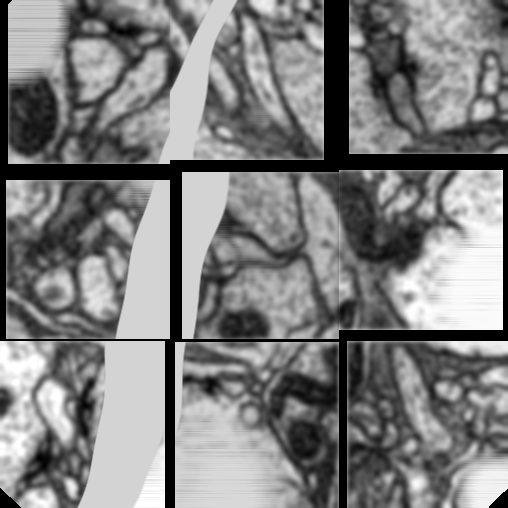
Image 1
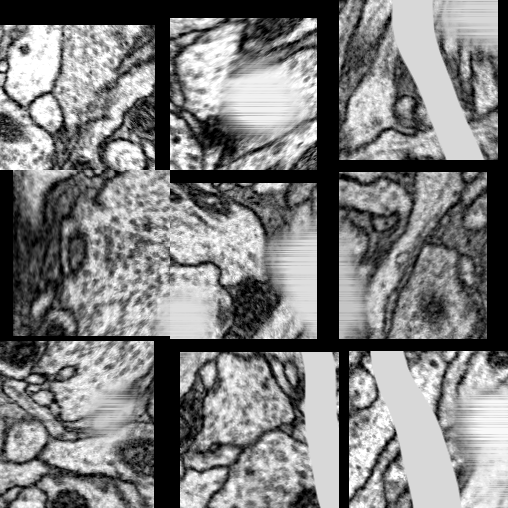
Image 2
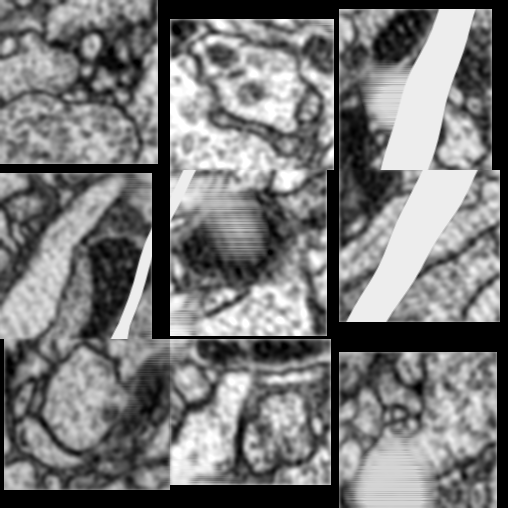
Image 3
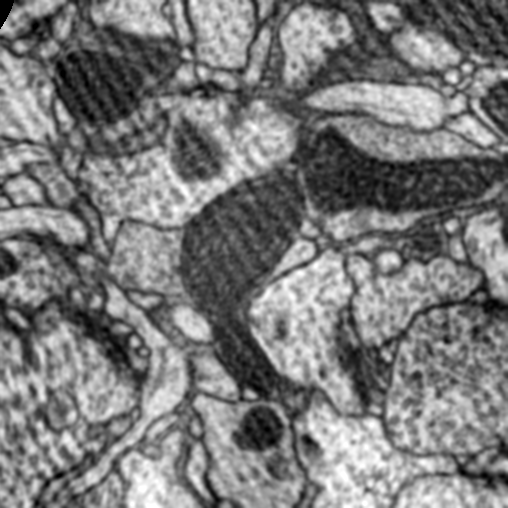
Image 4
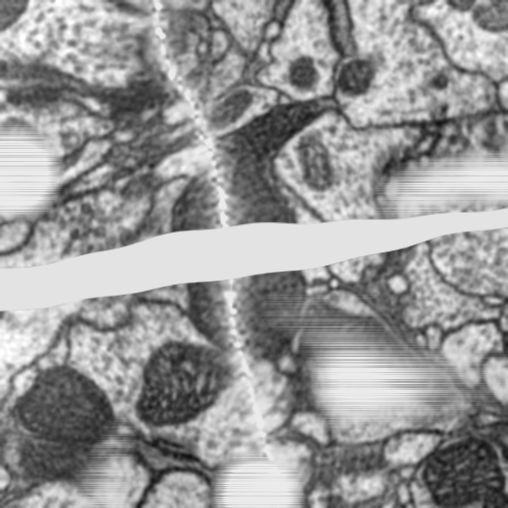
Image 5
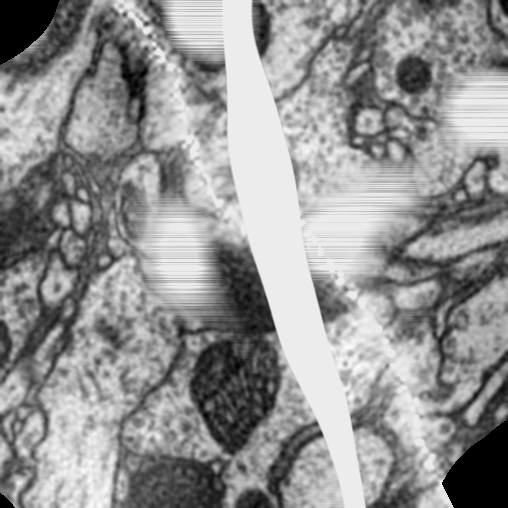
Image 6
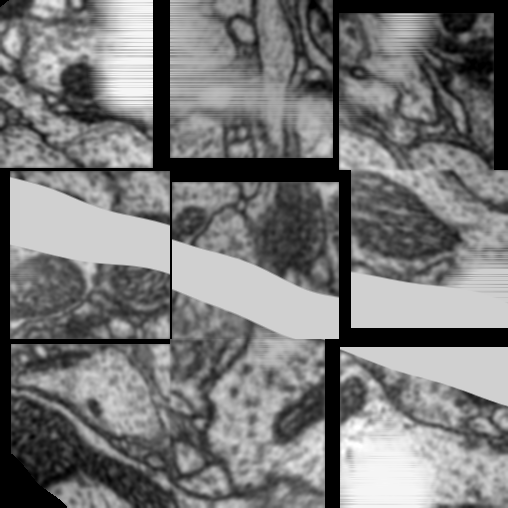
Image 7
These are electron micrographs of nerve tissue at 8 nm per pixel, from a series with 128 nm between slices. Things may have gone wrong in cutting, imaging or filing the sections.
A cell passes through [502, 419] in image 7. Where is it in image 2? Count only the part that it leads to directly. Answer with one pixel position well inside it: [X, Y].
[362, 388]

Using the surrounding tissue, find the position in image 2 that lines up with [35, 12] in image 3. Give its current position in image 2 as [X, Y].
[370, 146]

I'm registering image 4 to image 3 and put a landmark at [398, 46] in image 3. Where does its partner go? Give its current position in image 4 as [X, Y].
[452, 189]

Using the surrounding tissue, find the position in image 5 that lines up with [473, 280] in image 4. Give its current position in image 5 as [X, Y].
[463, 304]

